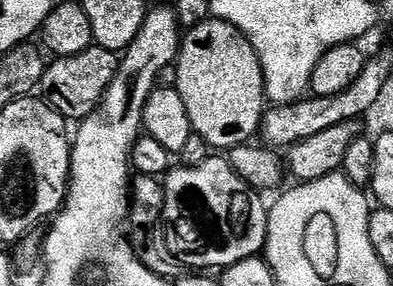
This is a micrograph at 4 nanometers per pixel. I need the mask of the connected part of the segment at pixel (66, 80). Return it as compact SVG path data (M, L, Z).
M93 46L82 50L82 54L53 59L45 67L44 76L40 79L39 91L46 103L54 111L59 112L65 121L79 122L96 111L96 107L104 101L106 90L110 82L114 82L118 69L120 69L120 60L117 53Z

